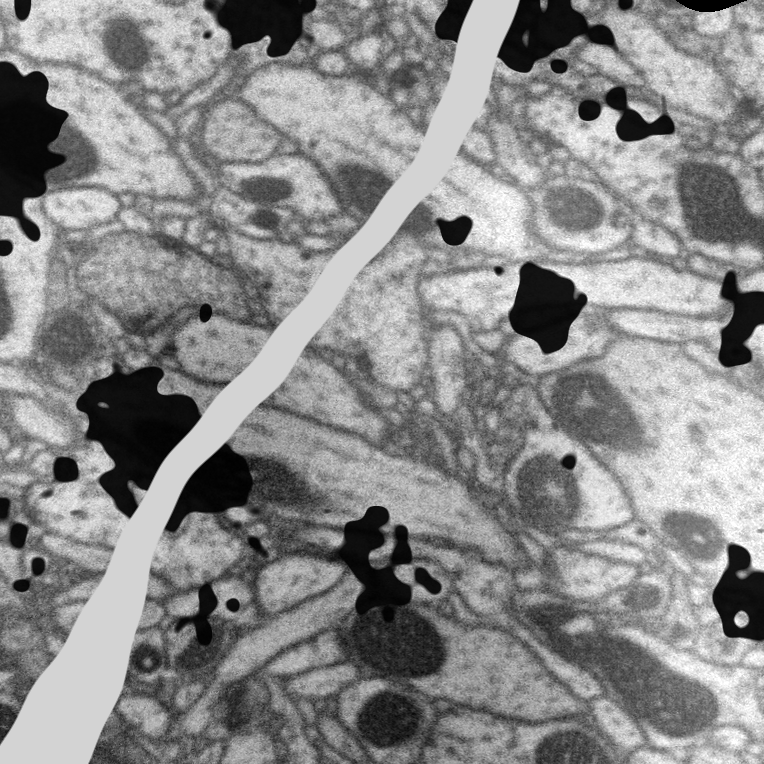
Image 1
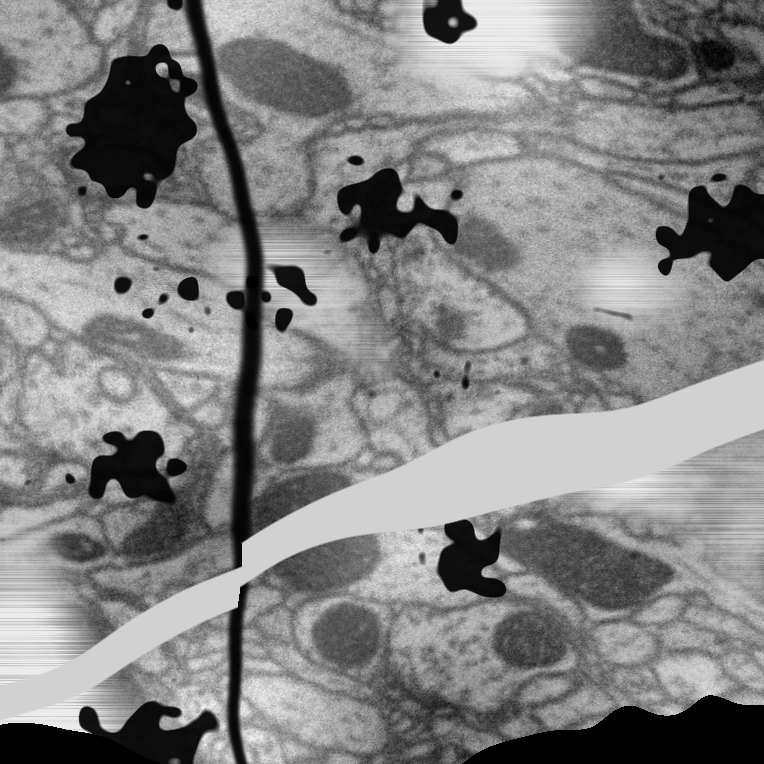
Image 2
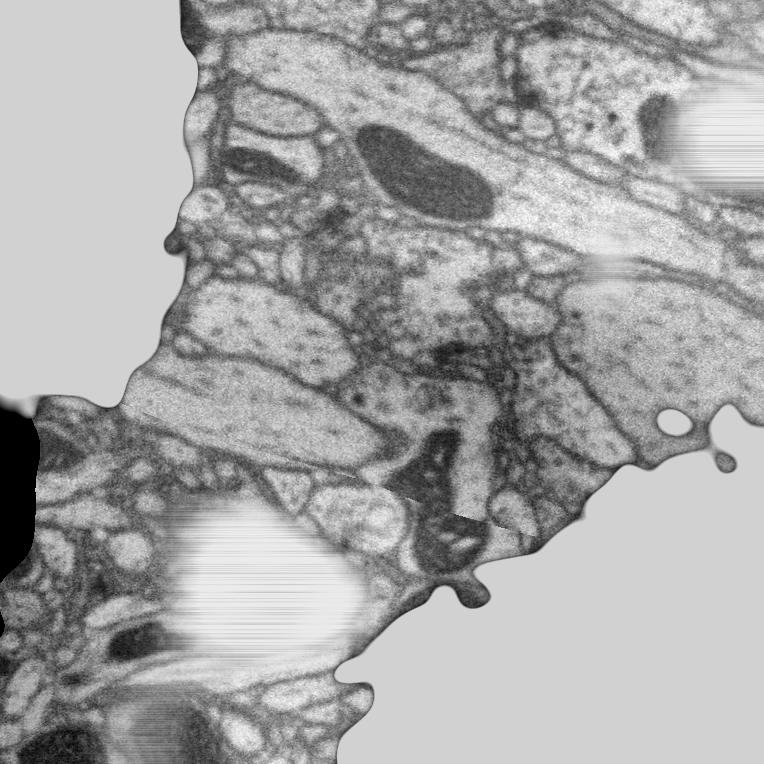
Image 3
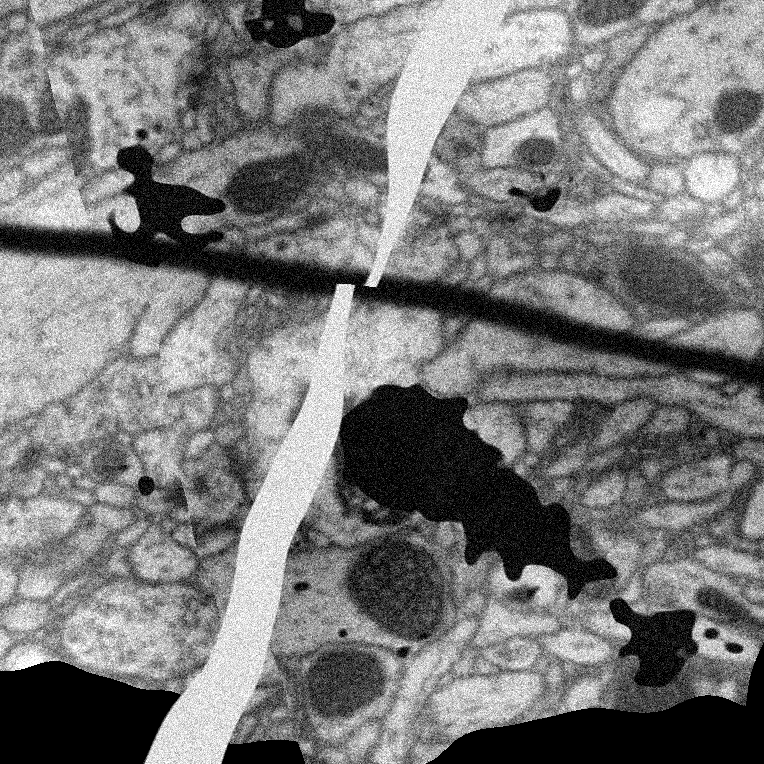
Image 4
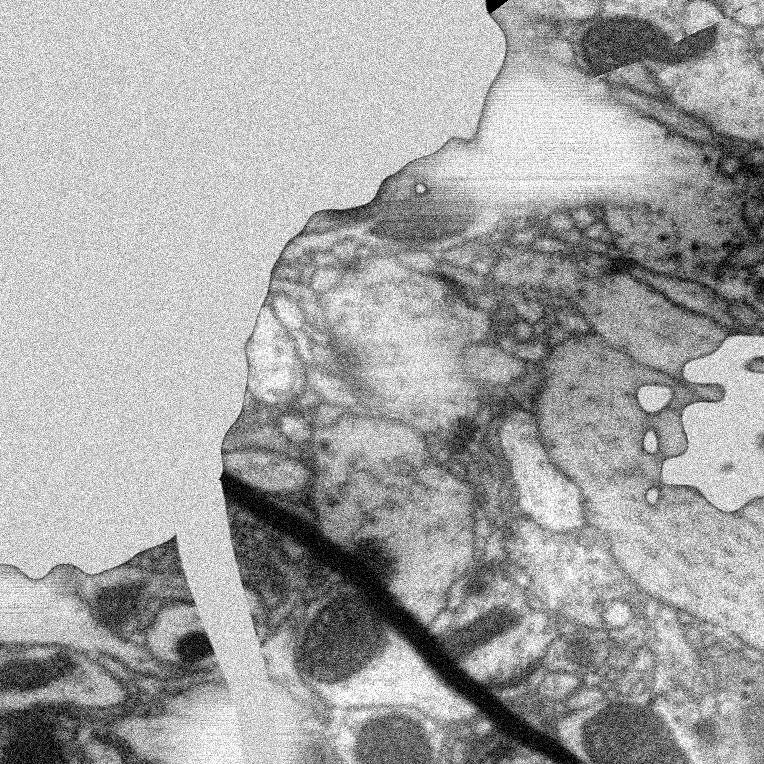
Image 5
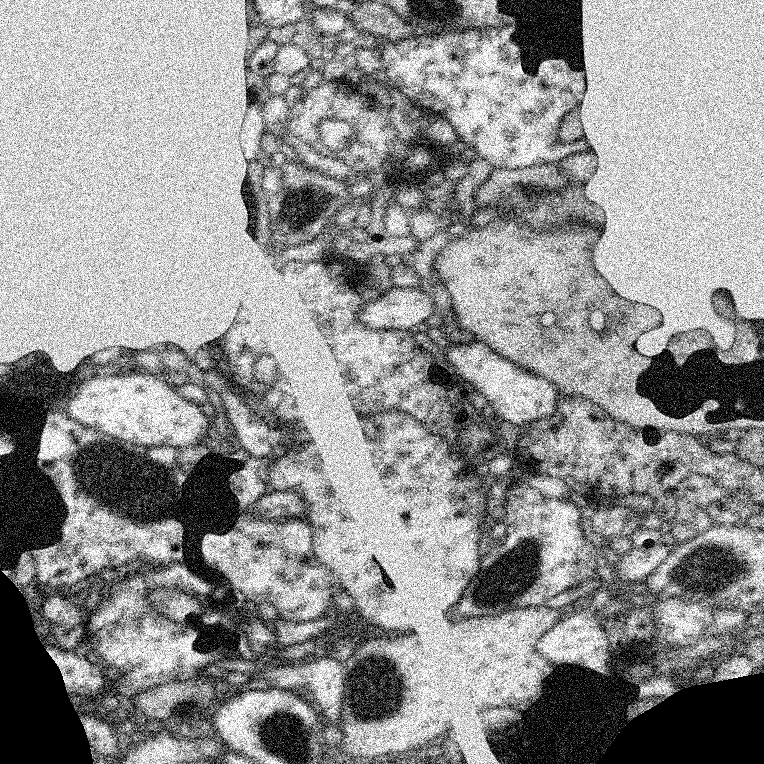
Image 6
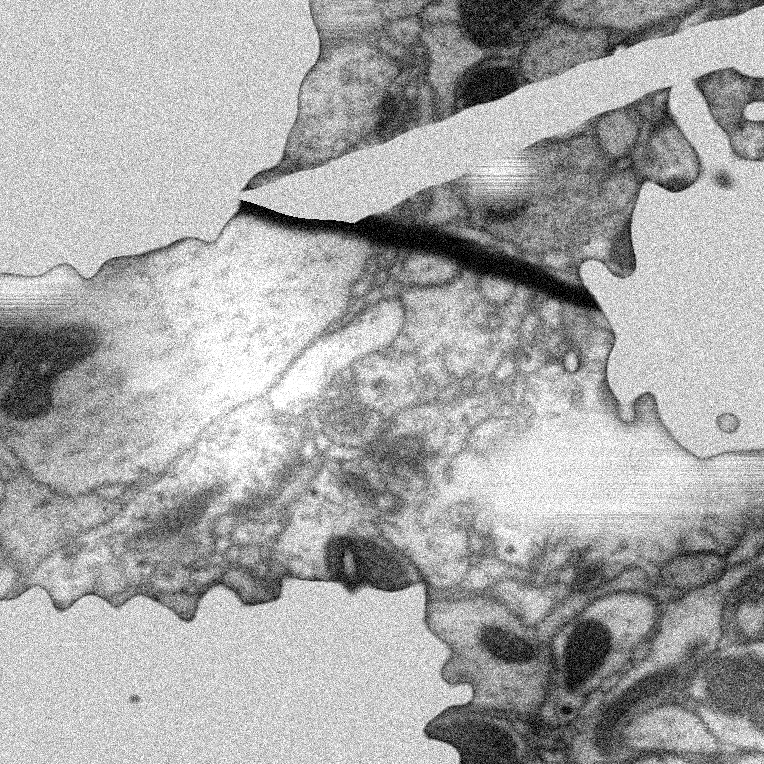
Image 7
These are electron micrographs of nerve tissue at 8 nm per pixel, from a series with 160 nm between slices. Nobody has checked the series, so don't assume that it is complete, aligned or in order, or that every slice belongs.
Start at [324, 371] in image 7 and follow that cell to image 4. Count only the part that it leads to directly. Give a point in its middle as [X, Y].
[195, 352]

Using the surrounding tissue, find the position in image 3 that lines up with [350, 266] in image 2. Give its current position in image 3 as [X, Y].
[479, 369]

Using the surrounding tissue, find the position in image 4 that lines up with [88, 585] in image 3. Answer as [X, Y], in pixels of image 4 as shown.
[740, 525]

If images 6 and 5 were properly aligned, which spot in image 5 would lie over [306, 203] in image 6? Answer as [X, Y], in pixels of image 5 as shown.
[436, 214]

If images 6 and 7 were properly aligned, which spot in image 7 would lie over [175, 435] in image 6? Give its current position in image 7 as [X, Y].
[600, 330]

